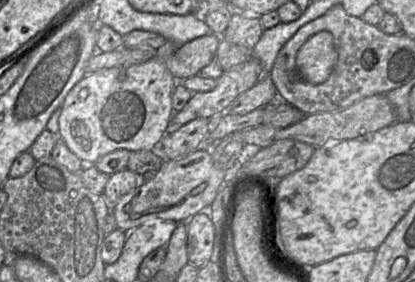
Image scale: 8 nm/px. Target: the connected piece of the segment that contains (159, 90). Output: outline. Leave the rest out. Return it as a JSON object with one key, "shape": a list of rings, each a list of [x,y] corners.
{"shape":[[[166,40],[157,49],[156,56],[146,62],[86,74],[65,97],[58,120],[58,137],[85,164],[95,164],[99,158],[117,149],[155,150],[173,116],[172,93],[179,82],[169,72],[165,61],[178,47],[176,43]]]}

